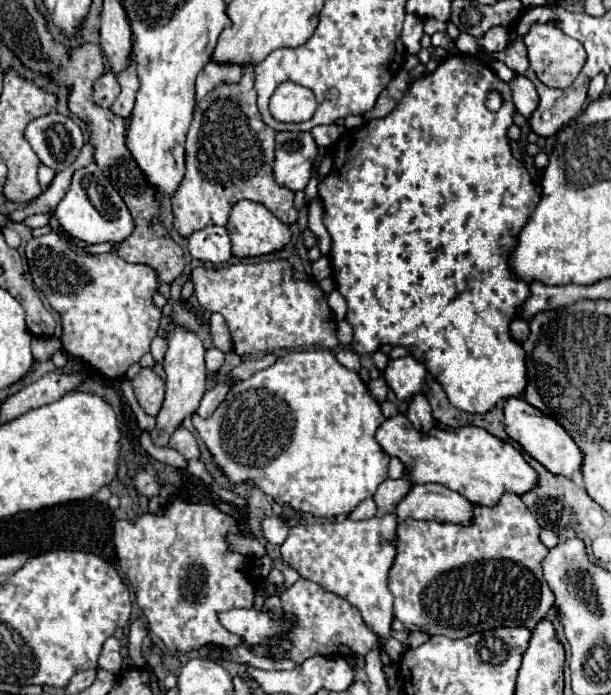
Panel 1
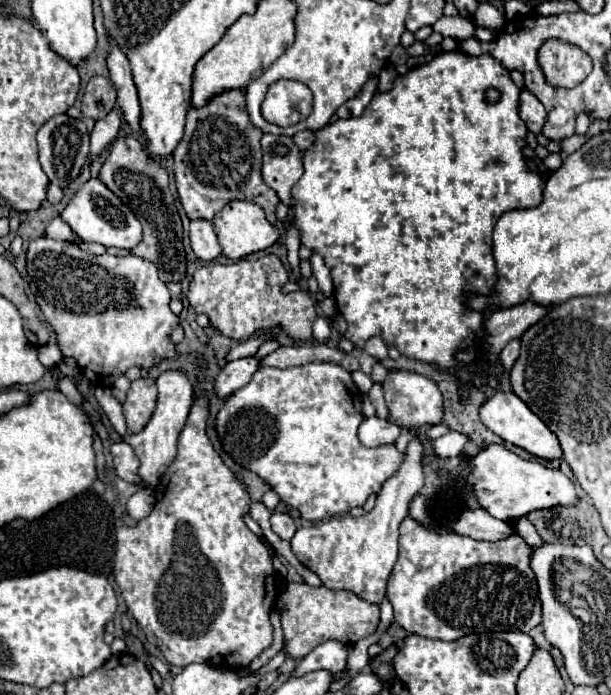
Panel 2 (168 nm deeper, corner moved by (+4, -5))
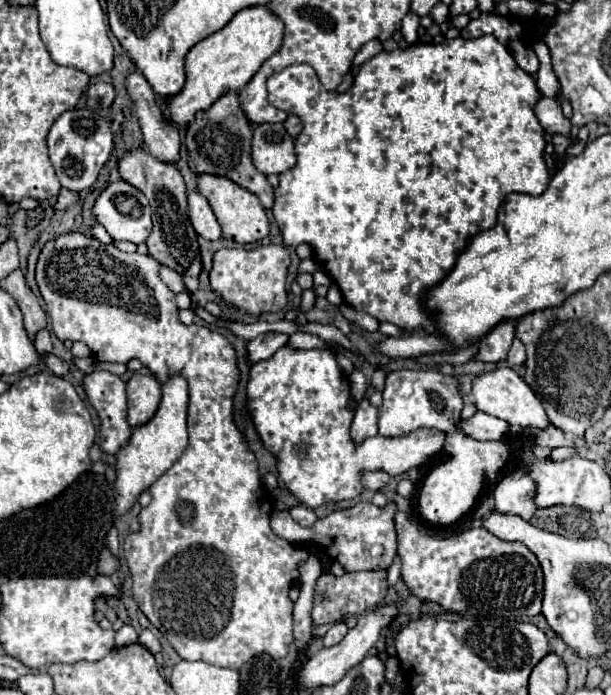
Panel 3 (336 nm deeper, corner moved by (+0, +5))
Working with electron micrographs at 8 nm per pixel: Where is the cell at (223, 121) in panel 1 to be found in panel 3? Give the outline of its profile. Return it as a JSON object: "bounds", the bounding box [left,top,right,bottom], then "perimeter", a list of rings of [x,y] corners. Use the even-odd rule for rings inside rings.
{"bounds":[186,92,274,208],"perimeter":[[[226,92],[208,110],[198,112],[196,118],[188,124],[188,132],[186,132],[188,166],[196,174],[214,174],[228,178],[238,186],[256,194],[264,208],[272,208],[274,188],[270,186],[266,174],[258,172],[252,162],[252,136],[254,136],[254,128],[240,106],[238,92]]]}

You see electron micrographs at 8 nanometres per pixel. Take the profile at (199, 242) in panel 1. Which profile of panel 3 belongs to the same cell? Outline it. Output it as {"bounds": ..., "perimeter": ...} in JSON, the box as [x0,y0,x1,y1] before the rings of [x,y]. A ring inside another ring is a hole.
{"bounds":[188,192,220,240],"perimeter":[[[190,192],[188,194],[188,216],[194,226],[194,230],[206,238],[206,240],[220,240],[220,224],[208,204],[208,200],[200,192]]]}

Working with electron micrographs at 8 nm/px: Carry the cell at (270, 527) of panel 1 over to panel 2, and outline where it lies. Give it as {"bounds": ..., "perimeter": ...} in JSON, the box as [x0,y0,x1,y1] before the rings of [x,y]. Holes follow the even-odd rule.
{"bounds":[270,514,296,540],"perimeter":[[[272,514],[270,522],[272,522],[272,530],[284,540],[290,540],[296,532],[296,524],[288,514]]]}

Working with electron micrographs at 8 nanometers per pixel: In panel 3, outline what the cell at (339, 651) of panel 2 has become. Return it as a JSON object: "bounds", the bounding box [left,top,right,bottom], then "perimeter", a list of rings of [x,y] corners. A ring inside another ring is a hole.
{"bounds":[324,622,348,646],"perimeter":[[[338,622],[334,626],[330,626],[330,630],[324,636],[324,646],[334,646],[338,642],[342,642],[342,638],[348,634],[348,626],[344,622]]]}

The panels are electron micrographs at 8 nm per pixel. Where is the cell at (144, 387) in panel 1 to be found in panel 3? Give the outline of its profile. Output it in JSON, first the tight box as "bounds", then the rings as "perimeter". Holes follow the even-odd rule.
{"bounds":[126,372,162,426],"perimeter":[[[134,372],[126,382],[128,394],[128,424],[140,426],[158,410],[162,386],[150,372]]]}

